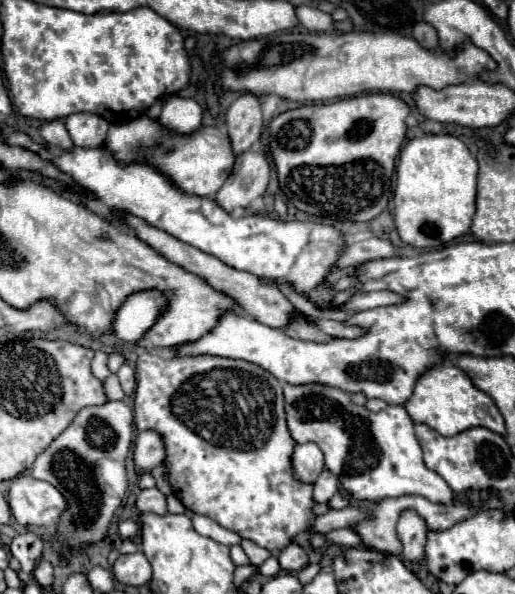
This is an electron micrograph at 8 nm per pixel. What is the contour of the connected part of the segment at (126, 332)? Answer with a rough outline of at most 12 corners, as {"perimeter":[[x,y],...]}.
{"perimeter":[[158,290],[130,294],[112,334],[134,344],[168,300]]}

